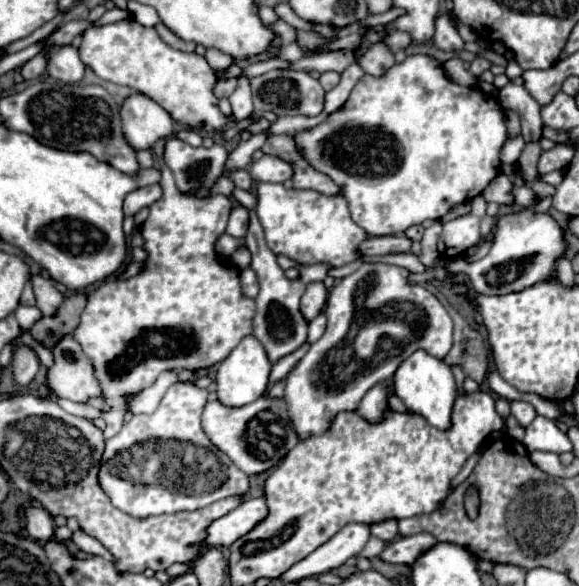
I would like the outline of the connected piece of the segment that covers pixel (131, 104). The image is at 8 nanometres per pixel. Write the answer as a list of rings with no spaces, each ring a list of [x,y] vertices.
[[[133,95],[123,103],[121,129],[135,151],[151,149],[159,137],[169,137],[173,133],[173,119],[153,99]]]

